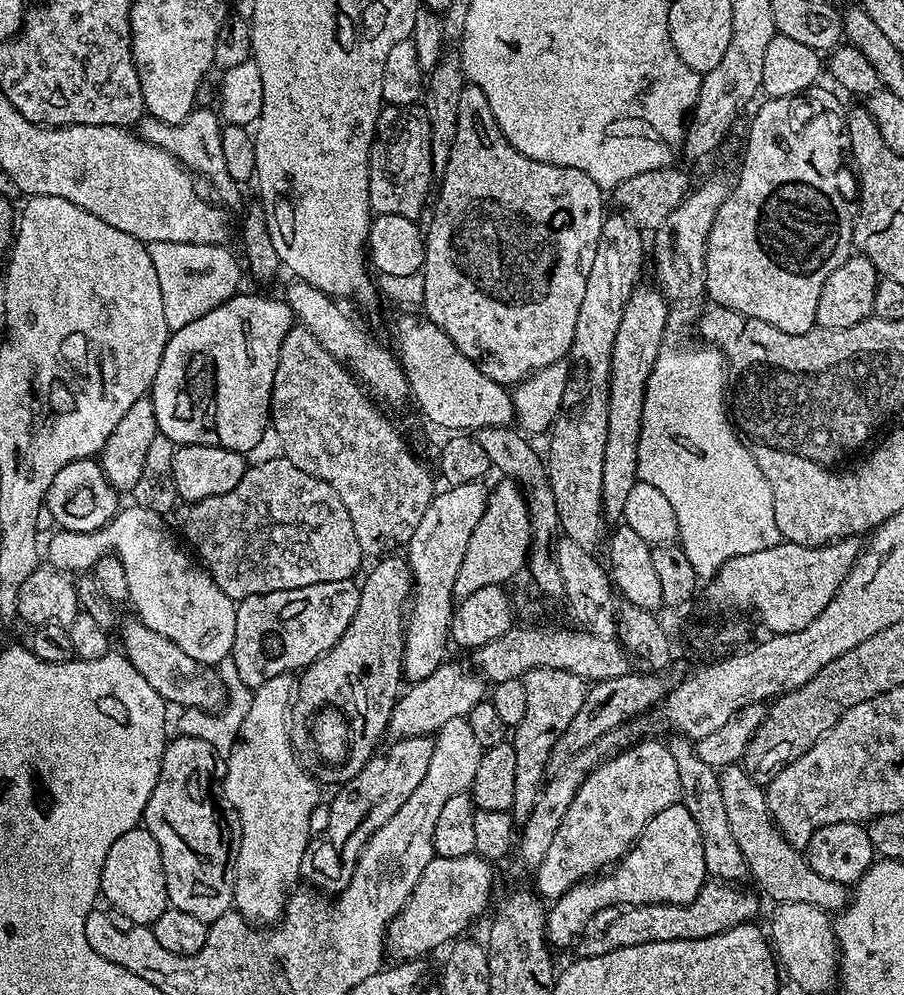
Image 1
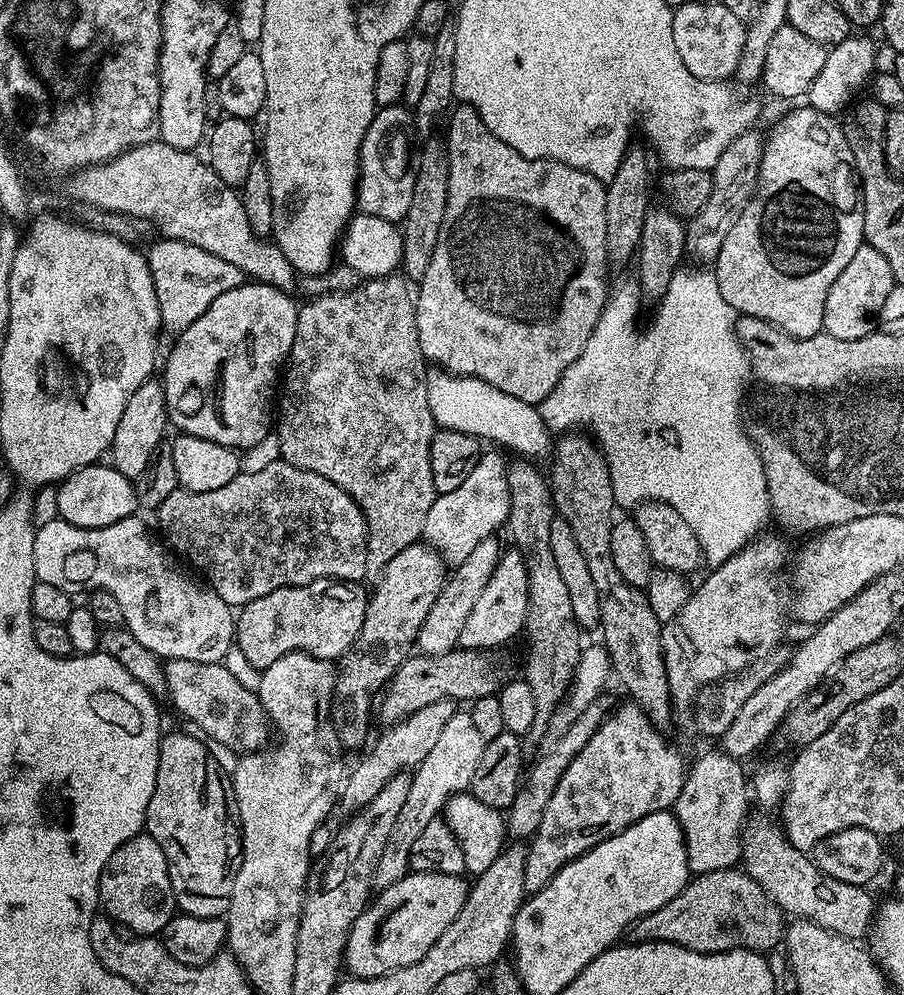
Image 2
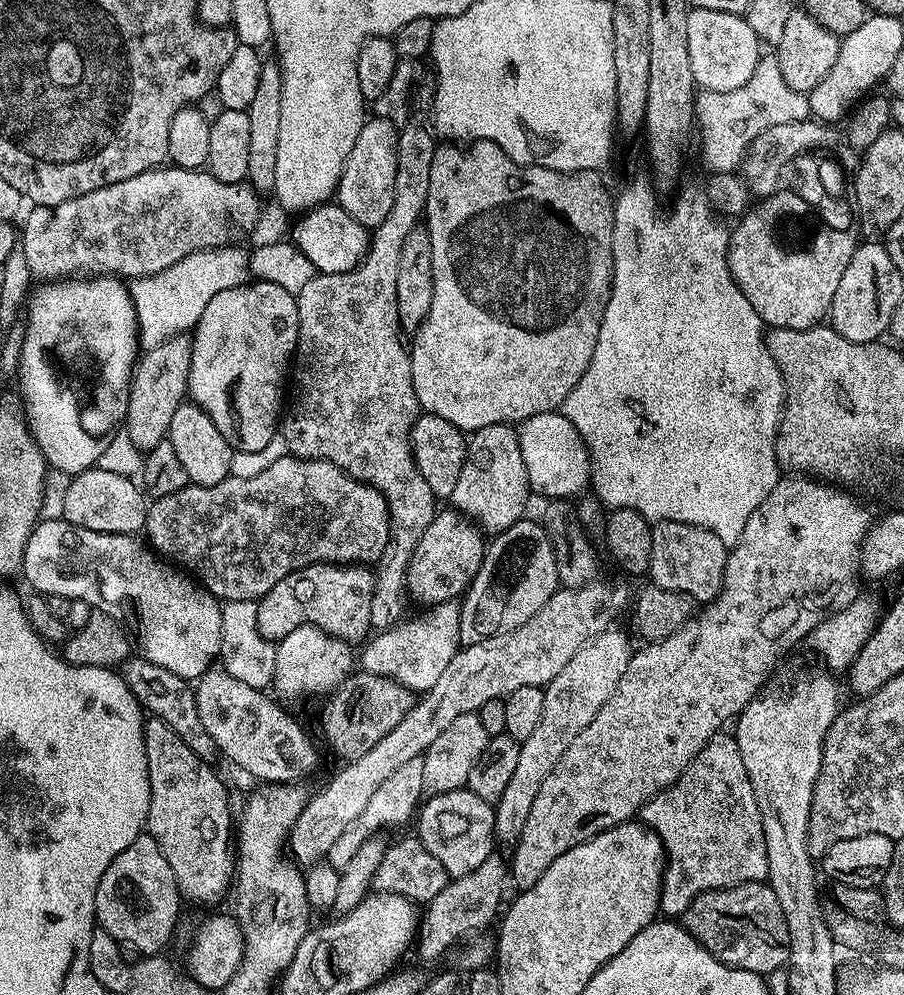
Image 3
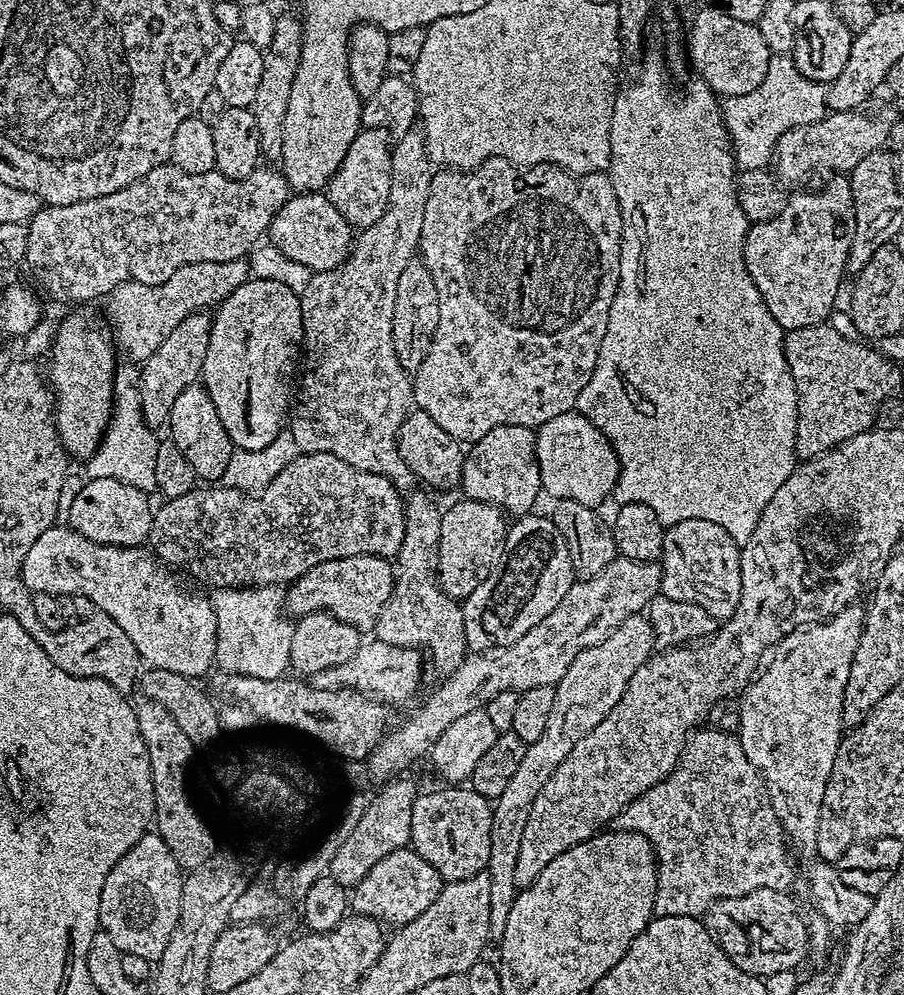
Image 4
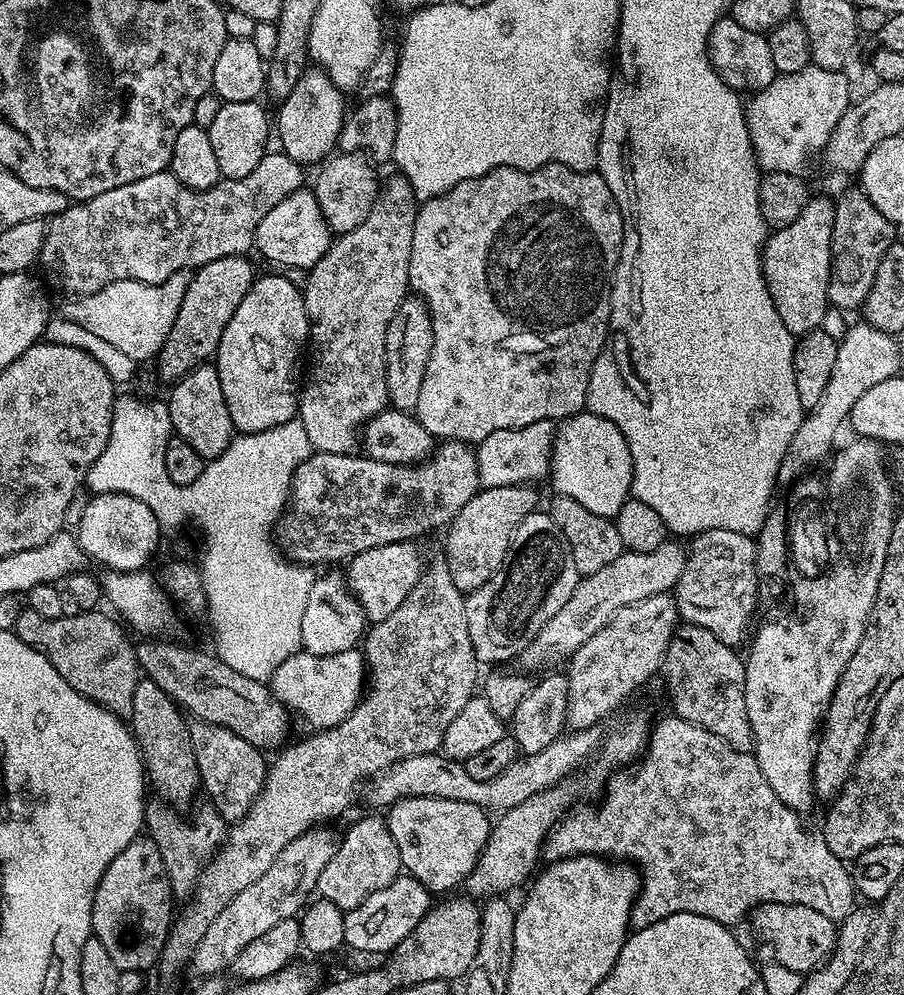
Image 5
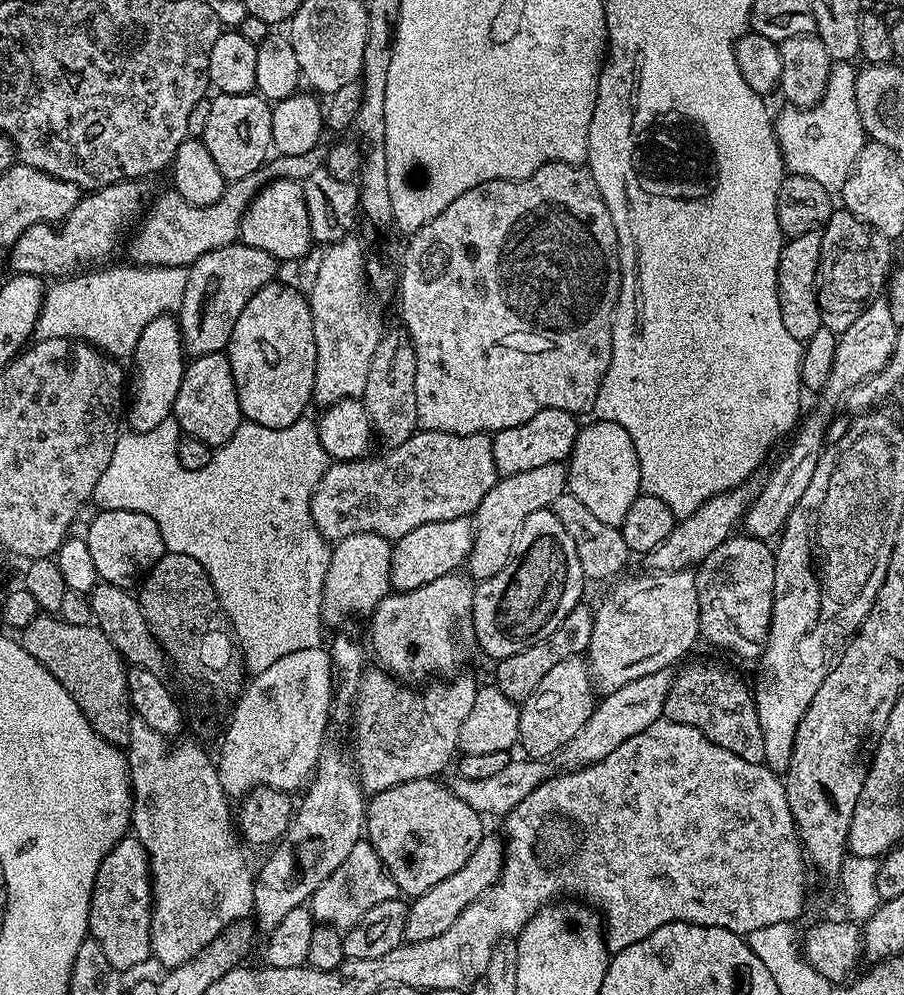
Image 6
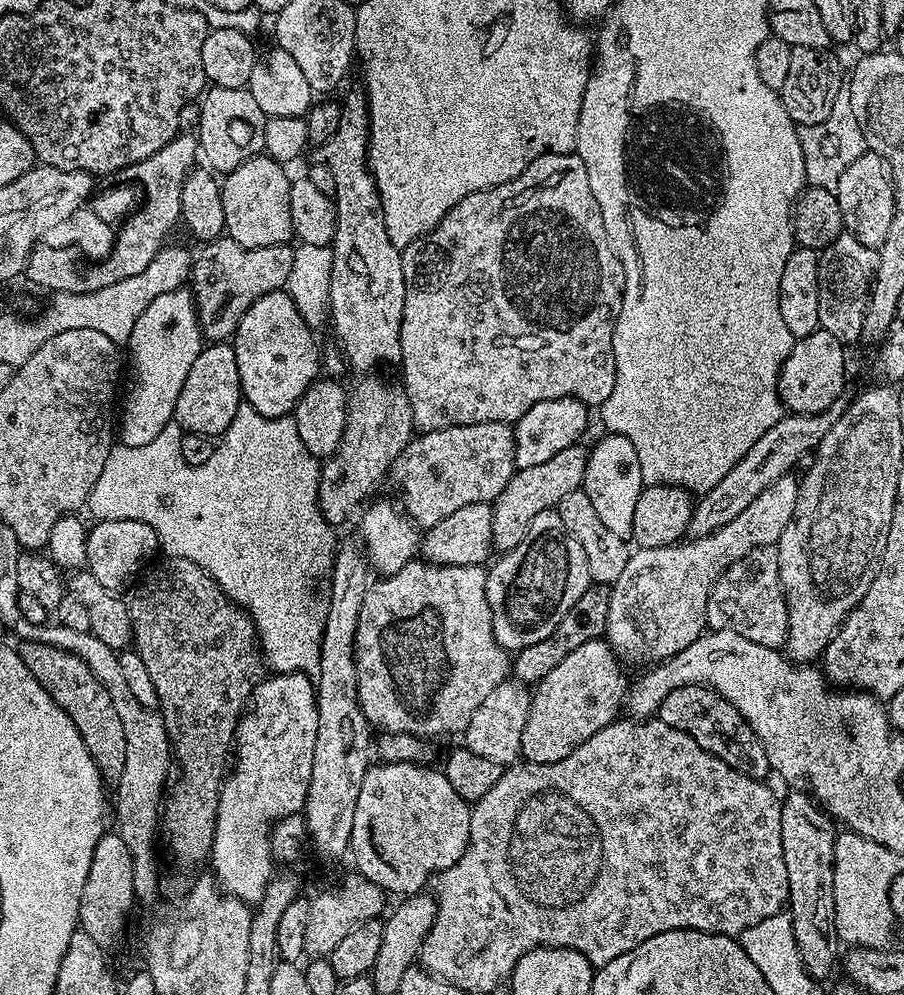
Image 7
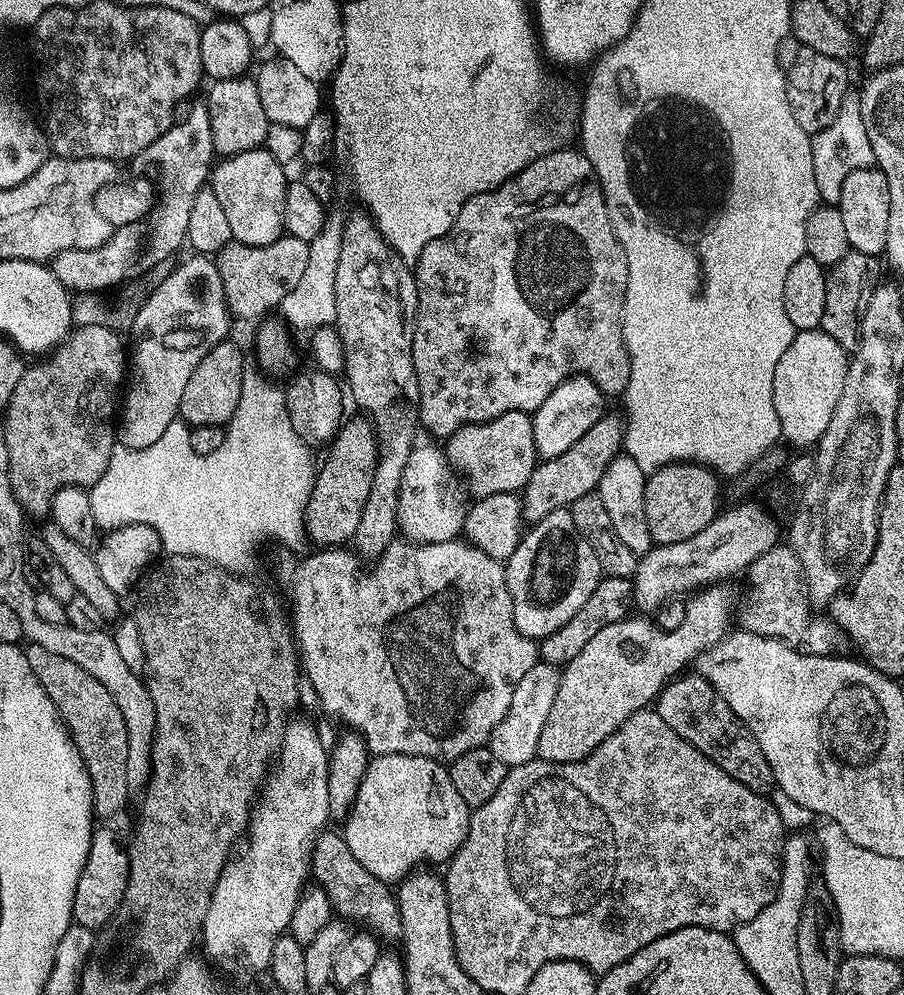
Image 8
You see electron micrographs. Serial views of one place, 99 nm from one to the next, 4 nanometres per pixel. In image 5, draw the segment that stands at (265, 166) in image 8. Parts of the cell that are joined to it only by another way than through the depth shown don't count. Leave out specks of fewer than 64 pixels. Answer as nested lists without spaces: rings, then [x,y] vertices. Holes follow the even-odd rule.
[[[303,187],[282,198],[282,202],[278,202],[278,206],[274,206],[274,210],[270,210],[270,214],[262,218],[262,222],[258,222],[254,248],[272,264],[281,264],[284,268],[311,270],[320,261],[322,254],[328,252],[333,239],[334,233],[318,206],[315,191]]]

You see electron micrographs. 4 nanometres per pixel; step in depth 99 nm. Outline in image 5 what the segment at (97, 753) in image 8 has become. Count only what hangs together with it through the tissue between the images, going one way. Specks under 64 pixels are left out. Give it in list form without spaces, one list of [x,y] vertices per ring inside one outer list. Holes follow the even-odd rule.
[[[24,606],[18,614],[14,631],[18,639],[38,649],[50,666],[54,666],[54,670],[58,670],[58,674],[62,674],[62,678],[78,690],[78,694],[90,698],[118,717],[128,718],[132,715],[134,686],[142,679],[142,673],[136,661],[133,641],[128,641],[129,633],[105,612],[78,611],[72,616],[42,618],[42,614],[34,614],[34,610]]]

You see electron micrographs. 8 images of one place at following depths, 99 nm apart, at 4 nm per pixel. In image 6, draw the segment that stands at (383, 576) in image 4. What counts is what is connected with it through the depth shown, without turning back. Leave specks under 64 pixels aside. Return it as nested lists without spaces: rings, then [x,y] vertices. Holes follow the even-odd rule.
[[[466,516],[450,518],[446,522],[426,522],[426,526],[410,530],[410,534],[395,541],[392,549],[391,587],[398,592],[409,592],[434,582],[434,578],[453,575],[459,569],[456,567],[467,561],[473,535],[473,521]]]

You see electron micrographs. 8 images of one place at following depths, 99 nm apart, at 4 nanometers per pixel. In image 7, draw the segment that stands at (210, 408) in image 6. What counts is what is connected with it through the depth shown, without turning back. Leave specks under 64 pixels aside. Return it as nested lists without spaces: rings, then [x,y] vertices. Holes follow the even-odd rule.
[[[212,342],[201,348],[198,358],[194,358],[194,366],[190,366],[190,374],[186,374],[186,382],[182,382],[174,420],[184,432],[219,438],[230,422],[234,422],[234,414],[241,403],[235,347],[228,342]]]

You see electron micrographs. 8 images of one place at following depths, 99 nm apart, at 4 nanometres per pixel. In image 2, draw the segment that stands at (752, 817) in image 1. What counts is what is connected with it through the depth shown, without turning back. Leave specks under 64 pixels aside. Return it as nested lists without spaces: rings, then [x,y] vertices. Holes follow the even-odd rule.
[[[760,820],[751,828],[752,825],[742,836],[742,868],[760,883],[772,903],[785,913],[794,912],[794,915],[809,919],[845,939],[860,938],[856,936],[865,932],[876,910],[873,898],[864,893],[867,891],[854,884],[838,882],[820,872],[811,855],[793,844],[779,823]]]

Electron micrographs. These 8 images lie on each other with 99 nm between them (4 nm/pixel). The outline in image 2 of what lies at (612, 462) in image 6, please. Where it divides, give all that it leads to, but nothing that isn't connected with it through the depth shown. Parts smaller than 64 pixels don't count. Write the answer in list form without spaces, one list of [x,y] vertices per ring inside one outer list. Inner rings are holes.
[[[432,370],[426,379],[432,417],[440,428],[465,432],[484,442],[493,440],[496,443],[493,445],[510,448],[520,458],[549,455],[554,436],[548,431],[546,422],[542,422],[537,405],[510,398],[510,394],[482,382],[477,376],[453,376],[450,372]]]

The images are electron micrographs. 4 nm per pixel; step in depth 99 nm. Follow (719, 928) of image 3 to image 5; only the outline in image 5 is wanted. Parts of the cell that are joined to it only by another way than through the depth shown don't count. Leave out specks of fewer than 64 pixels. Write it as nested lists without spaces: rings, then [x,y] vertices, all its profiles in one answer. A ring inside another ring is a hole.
[[[762,904],[755,912],[751,913],[752,928],[762,943],[768,944],[772,951],[771,959],[775,963],[786,966],[786,970],[794,970],[801,974],[812,972],[815,968],[828,961],[828,955],[836,945],[837,921],[826,918],[826,914],[818,914],[818,910],[810,910],[810,906],[797,904]]]

